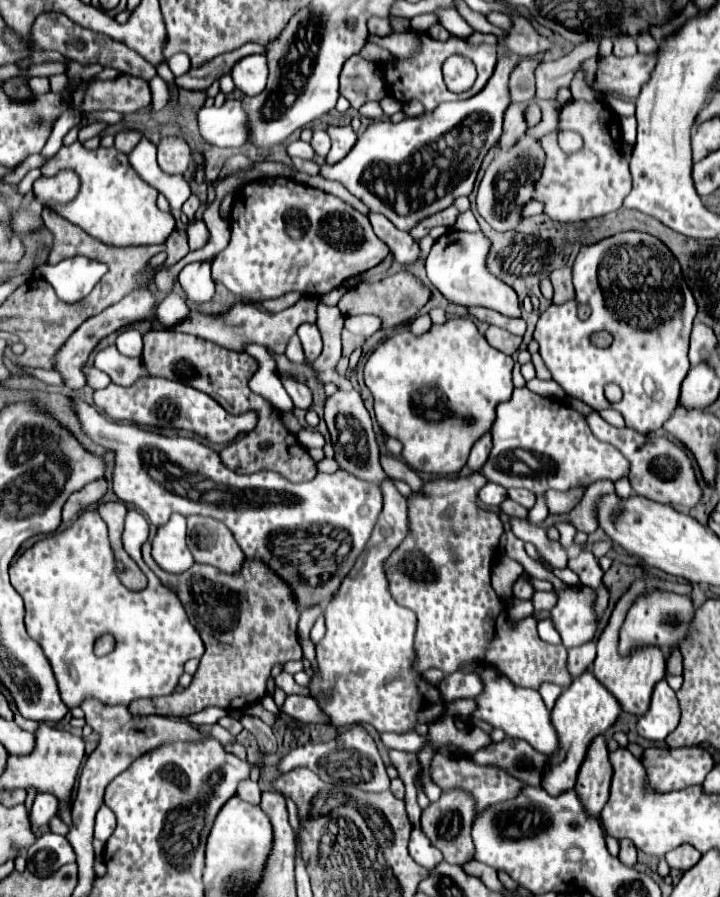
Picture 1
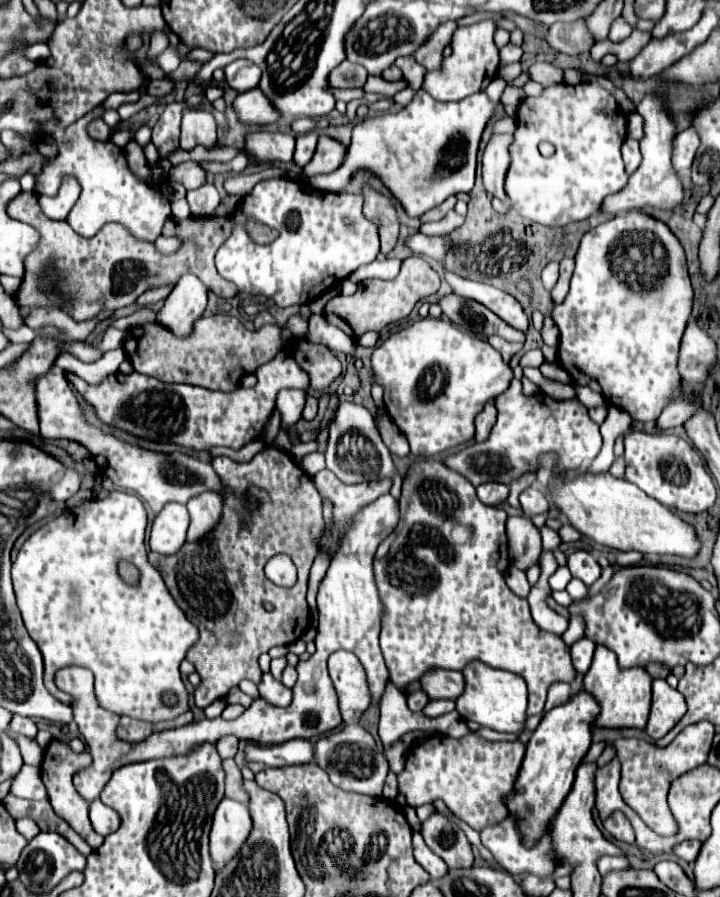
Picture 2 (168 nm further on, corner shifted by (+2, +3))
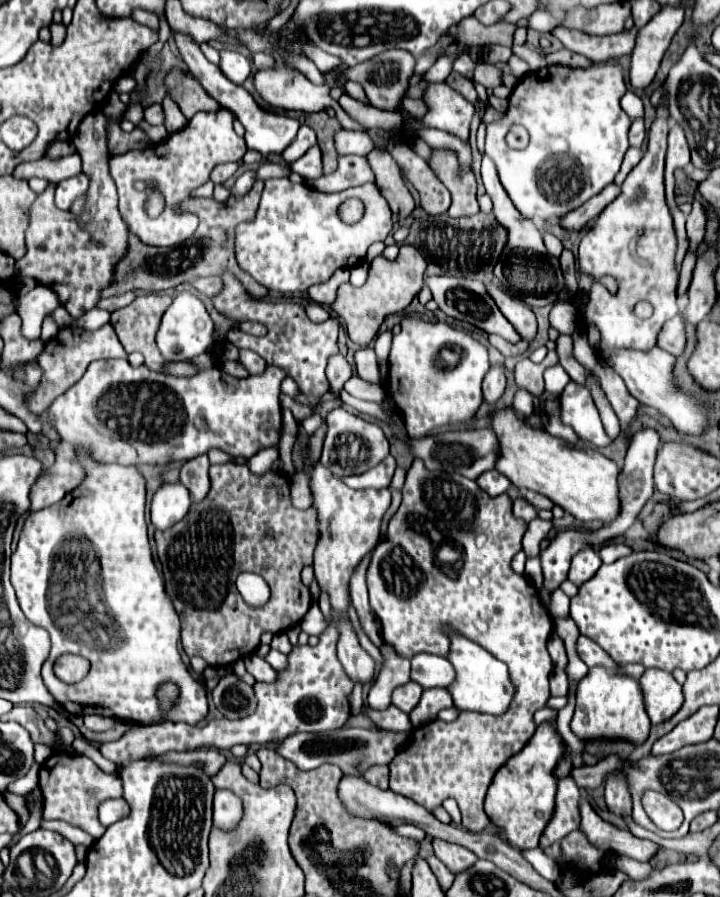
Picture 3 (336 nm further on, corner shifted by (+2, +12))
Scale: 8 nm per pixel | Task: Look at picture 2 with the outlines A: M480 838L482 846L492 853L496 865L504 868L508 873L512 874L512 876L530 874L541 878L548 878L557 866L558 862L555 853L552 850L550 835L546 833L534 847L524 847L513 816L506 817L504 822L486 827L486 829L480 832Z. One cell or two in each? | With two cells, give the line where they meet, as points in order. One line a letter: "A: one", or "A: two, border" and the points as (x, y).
A: one

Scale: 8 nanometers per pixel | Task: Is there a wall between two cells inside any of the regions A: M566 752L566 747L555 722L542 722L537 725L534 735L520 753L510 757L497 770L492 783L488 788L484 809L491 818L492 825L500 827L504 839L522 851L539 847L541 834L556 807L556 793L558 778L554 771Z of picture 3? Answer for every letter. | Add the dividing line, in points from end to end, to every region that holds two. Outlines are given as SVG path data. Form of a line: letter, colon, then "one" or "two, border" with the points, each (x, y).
A: one

